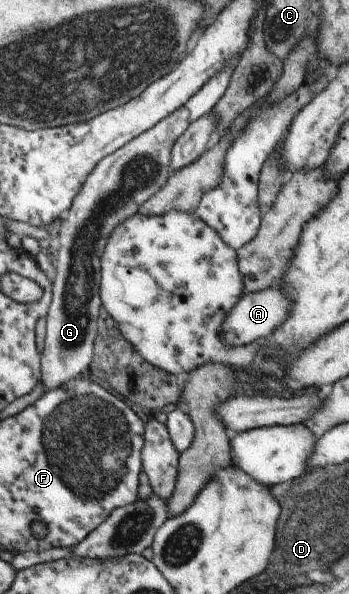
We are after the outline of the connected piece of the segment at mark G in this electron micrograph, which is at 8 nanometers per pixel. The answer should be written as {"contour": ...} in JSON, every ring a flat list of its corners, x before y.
{"contour":[[231,59,228,65,209,78,181,107,98,161,61,217,55,276,51,281,51,301,44,316,45,338,40,352,39,382,44,385,44,392,78,378,90,364,98,335,97,318,101,308,99,262,106,239,119,222,136,213,145,200,166,184,173,173,169,162,174,141,191,122,210,112,225,91,235,64,236,61]]}

